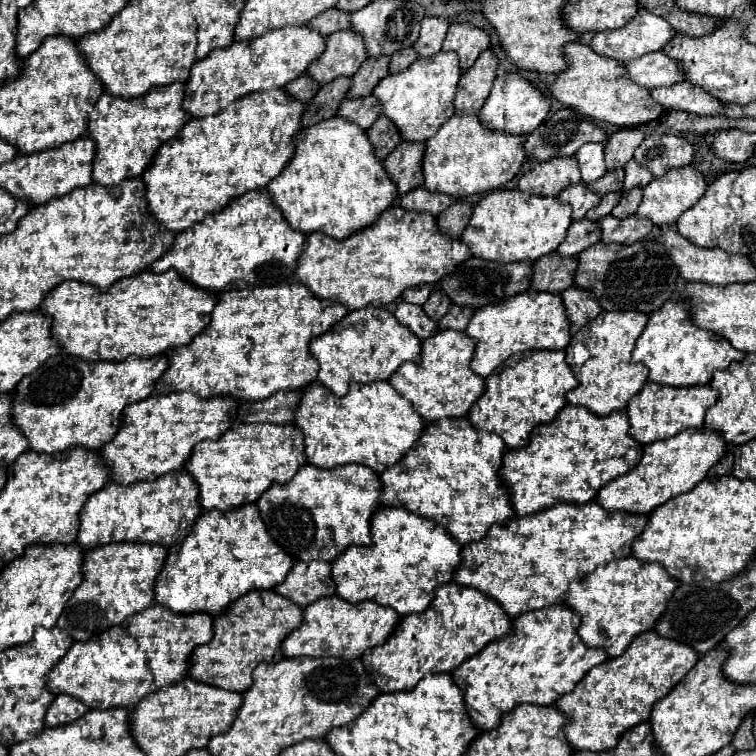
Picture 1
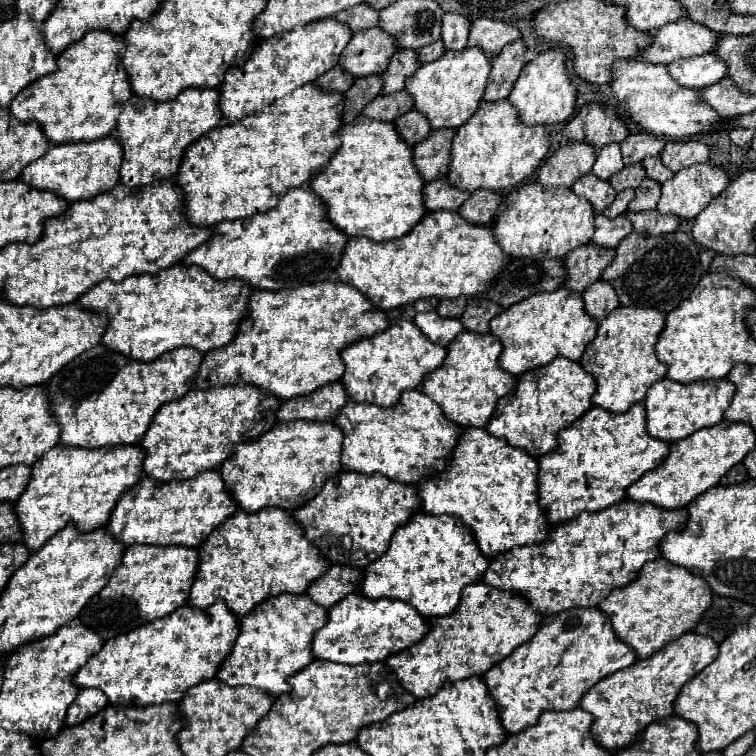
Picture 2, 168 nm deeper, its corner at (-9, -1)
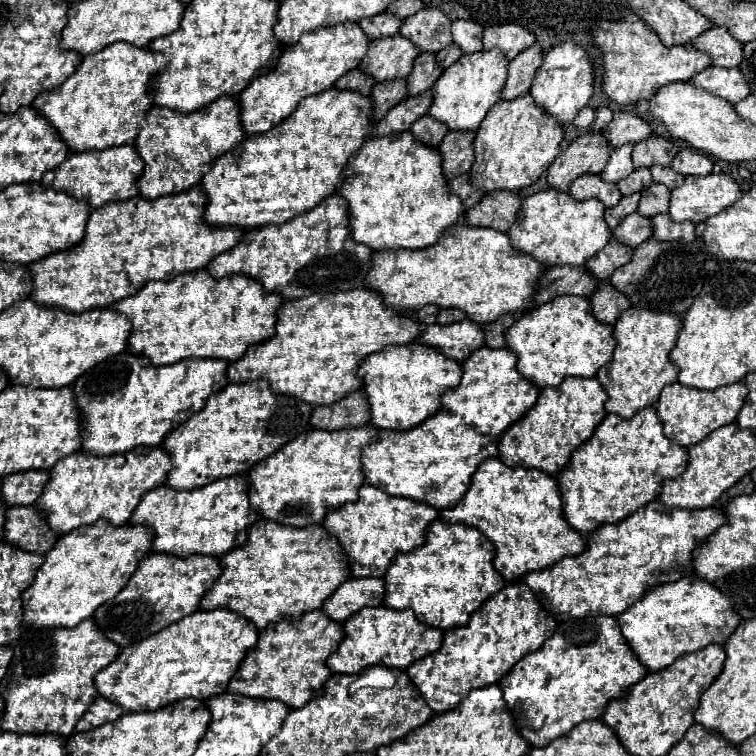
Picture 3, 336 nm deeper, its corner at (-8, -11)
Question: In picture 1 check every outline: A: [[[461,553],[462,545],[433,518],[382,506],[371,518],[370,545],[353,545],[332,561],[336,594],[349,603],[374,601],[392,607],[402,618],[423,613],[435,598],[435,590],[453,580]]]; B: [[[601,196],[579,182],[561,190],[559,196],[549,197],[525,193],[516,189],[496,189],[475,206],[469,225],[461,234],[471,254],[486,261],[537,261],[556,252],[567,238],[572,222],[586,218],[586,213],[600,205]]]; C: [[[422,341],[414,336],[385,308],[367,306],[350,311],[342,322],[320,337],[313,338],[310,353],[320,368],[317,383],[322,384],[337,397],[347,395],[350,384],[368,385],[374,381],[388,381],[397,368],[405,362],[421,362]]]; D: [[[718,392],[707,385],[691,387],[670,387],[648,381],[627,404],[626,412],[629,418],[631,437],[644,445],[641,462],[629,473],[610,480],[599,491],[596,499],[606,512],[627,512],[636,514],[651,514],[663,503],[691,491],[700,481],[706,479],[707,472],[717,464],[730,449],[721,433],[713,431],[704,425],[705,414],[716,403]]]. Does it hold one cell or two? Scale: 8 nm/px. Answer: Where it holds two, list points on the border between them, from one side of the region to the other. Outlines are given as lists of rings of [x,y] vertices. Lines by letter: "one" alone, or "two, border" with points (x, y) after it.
A: one
B: two, border (558, 196), (561, 201), (571, 208), (573, 220)
C: one
D: two, border (703, 424), (685, 428), (672, 436), (654, 440), (644, 446)

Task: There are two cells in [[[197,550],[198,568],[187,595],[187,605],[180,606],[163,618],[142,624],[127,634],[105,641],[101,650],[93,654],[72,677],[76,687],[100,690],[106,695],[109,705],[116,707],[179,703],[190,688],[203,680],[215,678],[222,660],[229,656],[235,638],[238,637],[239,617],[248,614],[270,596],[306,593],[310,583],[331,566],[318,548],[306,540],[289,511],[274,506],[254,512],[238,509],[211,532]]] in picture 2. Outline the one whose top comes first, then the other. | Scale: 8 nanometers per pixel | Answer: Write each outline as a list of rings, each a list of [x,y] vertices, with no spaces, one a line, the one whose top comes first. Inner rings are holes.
[[[274,506],[254,512],[238,509],[211,532],[197,550],[198,568],[190,593],[187,595],[187,605],[195,609],[207,609],[213,606],[214,602],[223,600],[230,613],[234,613],[236,617],[245,616],[270,596],[278,596],[282,593],[306,593],[310,583],[322,576],[323,571],[331,566],[328,560],[322,557],[318,548],[306,540],[302,529],[296,525],[289,511]]]
[[[223,600],[214,602],[207,609],[195,609],[193,606],[182,605],[163,618],[107,640],[101,650],[93,654],[72,677],[72,683],[79,689],[95,688],[102,691],[109,705],[116,707],[146,707],[165,702],[179,703],[190,688],[203,680],[215,678],[222,660],[229,656],[235,638],[239,634],[239,617],[230,613]]]

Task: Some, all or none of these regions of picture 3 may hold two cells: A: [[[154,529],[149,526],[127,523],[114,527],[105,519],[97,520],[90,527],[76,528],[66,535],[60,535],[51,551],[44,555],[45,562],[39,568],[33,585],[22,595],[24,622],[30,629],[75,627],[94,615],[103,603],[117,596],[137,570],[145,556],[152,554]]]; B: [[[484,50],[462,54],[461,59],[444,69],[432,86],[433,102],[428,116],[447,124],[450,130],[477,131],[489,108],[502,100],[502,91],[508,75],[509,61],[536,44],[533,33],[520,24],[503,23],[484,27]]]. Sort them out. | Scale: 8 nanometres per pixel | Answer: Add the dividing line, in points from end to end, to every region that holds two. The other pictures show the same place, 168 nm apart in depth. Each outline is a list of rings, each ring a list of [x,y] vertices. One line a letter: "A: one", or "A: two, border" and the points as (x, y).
A: one
B: two, border (484, 50), (498, 48), (508, 61)

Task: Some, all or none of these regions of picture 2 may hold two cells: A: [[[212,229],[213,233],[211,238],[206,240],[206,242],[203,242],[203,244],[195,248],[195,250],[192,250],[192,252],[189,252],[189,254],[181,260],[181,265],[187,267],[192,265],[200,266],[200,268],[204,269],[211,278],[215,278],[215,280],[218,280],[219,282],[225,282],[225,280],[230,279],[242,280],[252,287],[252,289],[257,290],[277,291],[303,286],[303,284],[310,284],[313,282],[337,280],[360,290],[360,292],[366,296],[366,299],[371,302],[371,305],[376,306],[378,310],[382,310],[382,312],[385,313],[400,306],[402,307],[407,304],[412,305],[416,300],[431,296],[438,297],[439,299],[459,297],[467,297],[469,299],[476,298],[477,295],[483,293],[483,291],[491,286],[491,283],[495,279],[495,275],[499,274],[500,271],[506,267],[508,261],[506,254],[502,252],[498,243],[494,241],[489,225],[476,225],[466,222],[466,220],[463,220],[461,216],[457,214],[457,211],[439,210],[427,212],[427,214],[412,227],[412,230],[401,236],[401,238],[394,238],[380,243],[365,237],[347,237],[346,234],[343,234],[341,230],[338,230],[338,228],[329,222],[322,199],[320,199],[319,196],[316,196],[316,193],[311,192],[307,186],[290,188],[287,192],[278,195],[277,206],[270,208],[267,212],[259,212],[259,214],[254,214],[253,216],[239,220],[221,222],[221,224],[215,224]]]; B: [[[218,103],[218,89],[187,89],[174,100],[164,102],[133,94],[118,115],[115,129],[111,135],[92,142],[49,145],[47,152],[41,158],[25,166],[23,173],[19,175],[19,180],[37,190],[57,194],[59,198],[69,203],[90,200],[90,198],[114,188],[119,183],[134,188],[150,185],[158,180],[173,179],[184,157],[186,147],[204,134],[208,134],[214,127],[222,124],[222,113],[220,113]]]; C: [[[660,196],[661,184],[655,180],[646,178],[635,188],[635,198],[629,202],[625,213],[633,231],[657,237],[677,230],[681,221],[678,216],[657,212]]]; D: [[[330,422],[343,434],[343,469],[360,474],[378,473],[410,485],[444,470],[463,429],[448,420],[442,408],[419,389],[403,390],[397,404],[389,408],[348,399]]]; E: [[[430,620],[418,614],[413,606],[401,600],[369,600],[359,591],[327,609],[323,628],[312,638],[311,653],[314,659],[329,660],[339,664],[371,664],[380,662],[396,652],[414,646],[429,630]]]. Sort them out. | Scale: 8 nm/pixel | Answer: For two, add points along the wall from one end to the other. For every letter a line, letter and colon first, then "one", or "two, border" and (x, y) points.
A: two, border (348, 237), (334, 269), (336, 279)
B: two, border (112, 133), (122, 147), (122, 156), (118, 170), (119, 182)
C: two, border (656, 210), (641, 211), (627, 211)
D: one
E: one

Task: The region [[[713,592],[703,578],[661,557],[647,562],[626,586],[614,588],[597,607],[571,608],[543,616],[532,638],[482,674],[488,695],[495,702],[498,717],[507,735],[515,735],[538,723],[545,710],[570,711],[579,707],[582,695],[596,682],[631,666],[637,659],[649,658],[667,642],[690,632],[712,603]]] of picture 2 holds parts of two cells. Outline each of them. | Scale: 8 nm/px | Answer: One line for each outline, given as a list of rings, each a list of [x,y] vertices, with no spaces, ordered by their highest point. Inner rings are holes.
[[[661,557],[647,562],[626,586],[614,588],[597,608],[609,616],[616,637],[632,648],[637,659],[649,658],[667,642],[690,632],[712,603],[713,592],[703,578]]]
[[[597,607],[571,608],[543,616],[538,631],[532,635],[532,638],[522,646],[518,646],[501,662],[494,664],[490,670],[482,674],[481,678],[487,686],[488,695],[495,702],[504,731],[507,735],[515,735],[537,724],[545,710],[570,711],[579,707],[582,695],[596,682],[631,666],[635,660],[637,660],[635,651],[616,637],[609,616]]]

